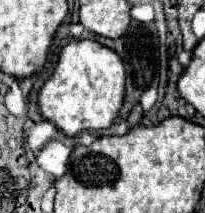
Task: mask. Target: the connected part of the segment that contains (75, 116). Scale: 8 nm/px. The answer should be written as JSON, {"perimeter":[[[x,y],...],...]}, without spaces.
{"perimeter":[[[72,40],[62,48],[54,74],[42,86],[38,94],[38,106],[40,106],[40,114],[46,120],[54,122],[66,136],[76,136],[84,130],[110,128],[120,118],[124,94],[126,94],[126,70],[120,56],[108,46],[98,44],[96,40]]]}

